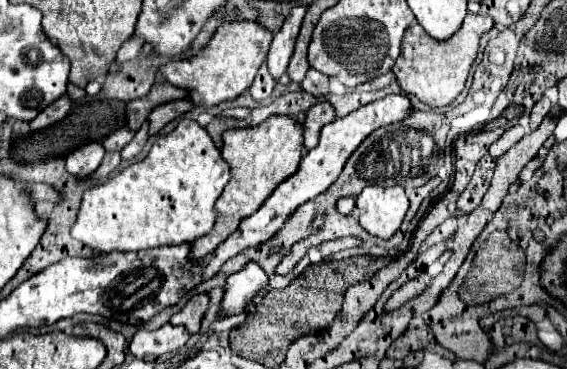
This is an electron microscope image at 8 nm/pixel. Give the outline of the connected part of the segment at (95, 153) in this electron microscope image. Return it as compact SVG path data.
M90 142L74 150L66 158L66 170L74 176L90 176L96 172L104 158L104 146L100 142Z

